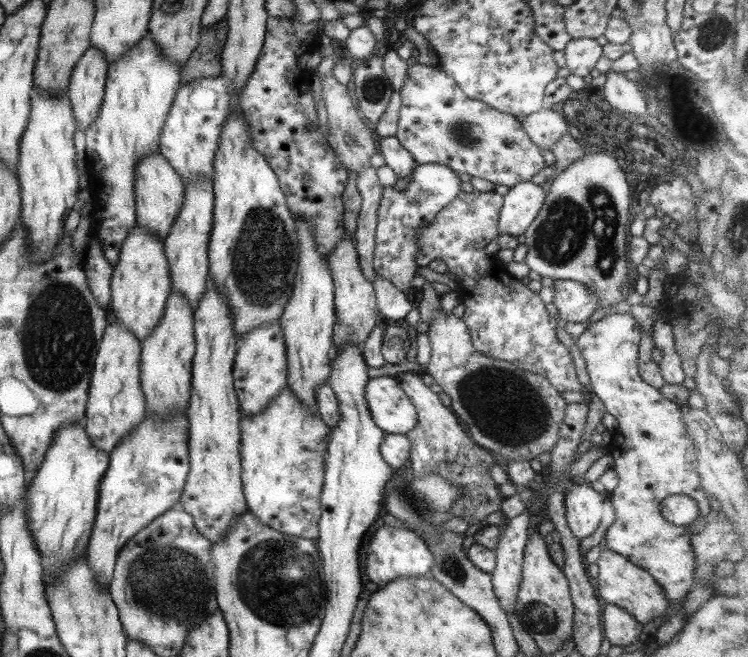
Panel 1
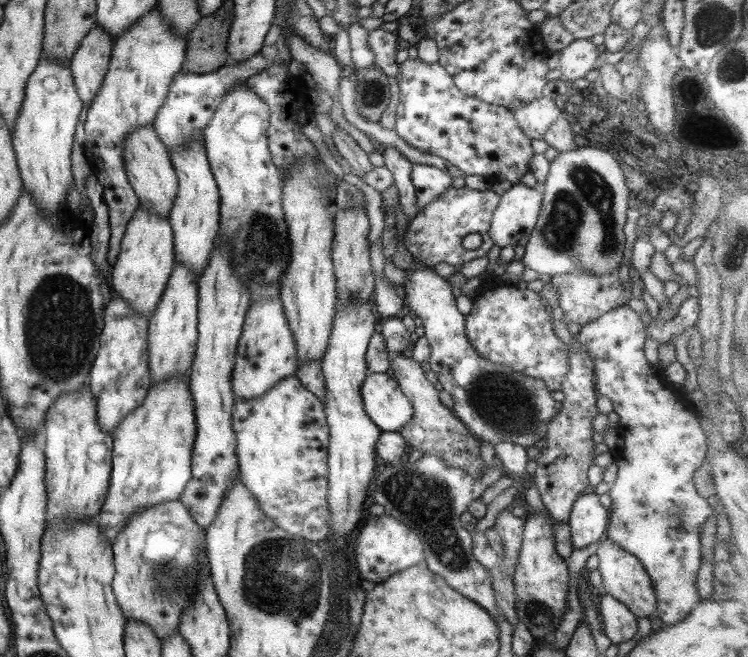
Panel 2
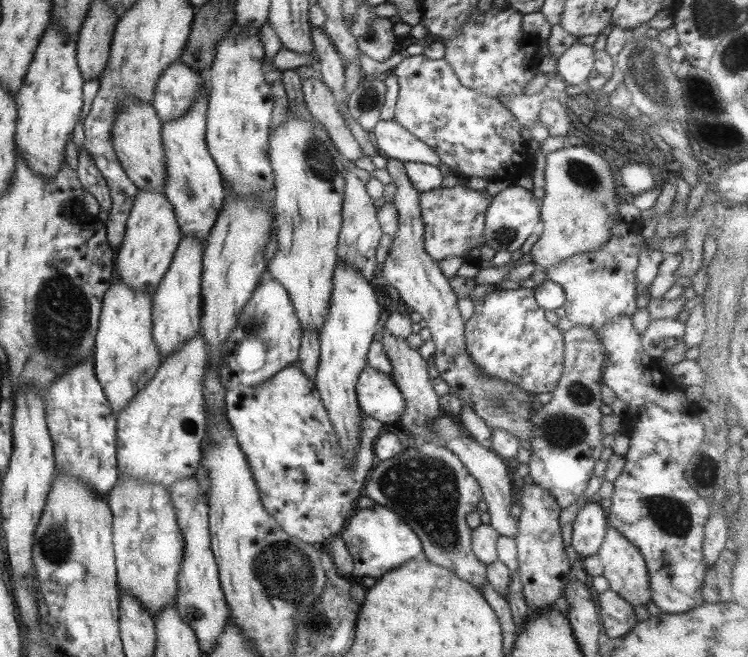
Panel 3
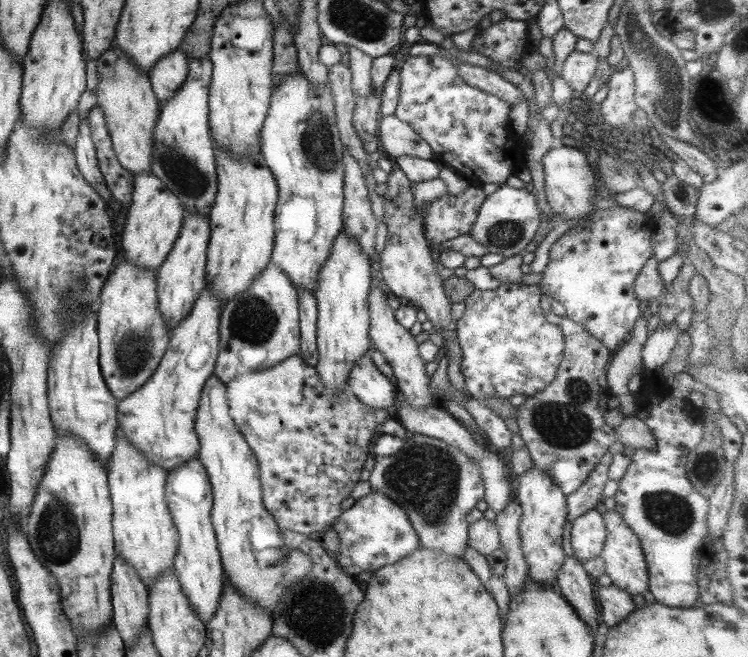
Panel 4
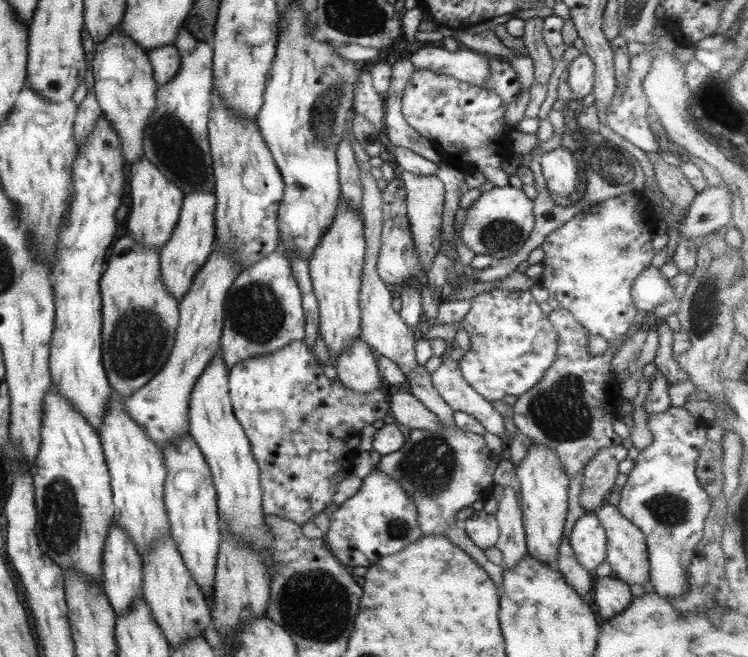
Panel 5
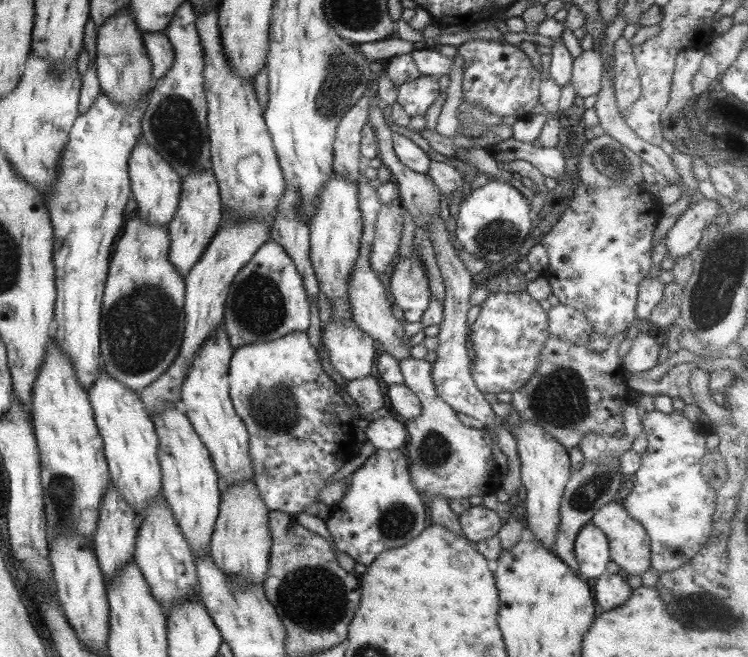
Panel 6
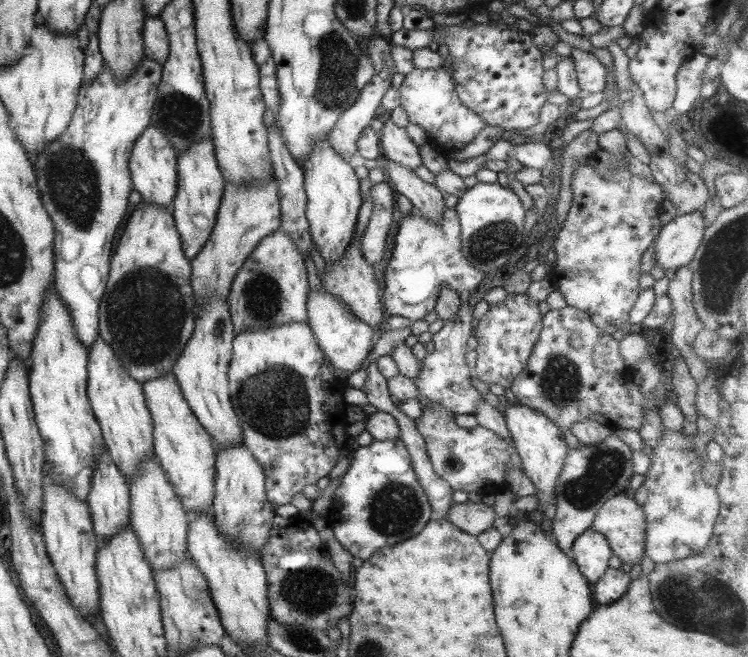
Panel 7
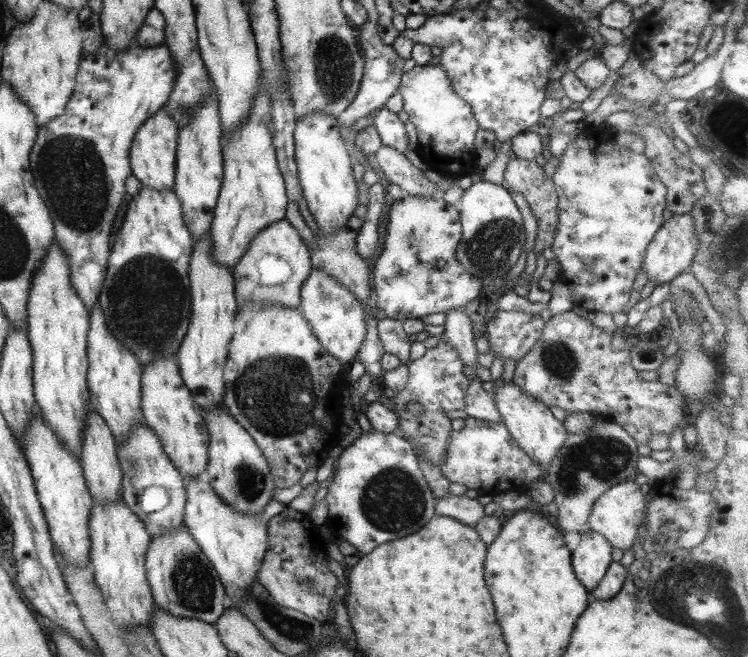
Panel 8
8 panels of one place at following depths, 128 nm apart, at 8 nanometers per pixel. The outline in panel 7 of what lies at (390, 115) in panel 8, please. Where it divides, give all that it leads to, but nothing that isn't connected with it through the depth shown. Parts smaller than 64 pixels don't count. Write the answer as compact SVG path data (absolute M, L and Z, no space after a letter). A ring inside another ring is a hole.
M386 116L383 127L378 132L381 158L399 163L403 167L415 169L421 165L418 147L411 142L403 127L399 127Z

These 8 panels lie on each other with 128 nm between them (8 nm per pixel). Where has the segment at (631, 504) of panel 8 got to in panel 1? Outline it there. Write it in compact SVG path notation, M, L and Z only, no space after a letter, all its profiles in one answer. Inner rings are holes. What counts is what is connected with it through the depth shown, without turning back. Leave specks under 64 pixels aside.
M602 547L600 555L596 560L598 574L594 580L597 584L597 594L609 604L615 604L627 611L633 618L642 625L665 615L665 609L669 605L663 590L653 580L653 577L641 567L633 565L629 559Z

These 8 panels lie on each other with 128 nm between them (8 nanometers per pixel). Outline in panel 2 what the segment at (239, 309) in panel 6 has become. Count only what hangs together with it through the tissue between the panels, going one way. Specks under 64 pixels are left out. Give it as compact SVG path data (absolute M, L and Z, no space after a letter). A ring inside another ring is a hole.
M279 297L257 301L245 313L235 351L233 370L231 371L231 388L235 398L253 399L265 394L277 381L294 375L295 341L283 317L283 307Z

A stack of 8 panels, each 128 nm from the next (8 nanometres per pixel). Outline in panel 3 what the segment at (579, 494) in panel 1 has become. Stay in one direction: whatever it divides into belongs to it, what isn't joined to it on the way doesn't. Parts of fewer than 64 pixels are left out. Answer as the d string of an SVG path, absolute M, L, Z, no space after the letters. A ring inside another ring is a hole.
M597 499L583 503L573 520L571 548L574 548L575 552L582 558L596 554L607 527L606 511L599 506Z

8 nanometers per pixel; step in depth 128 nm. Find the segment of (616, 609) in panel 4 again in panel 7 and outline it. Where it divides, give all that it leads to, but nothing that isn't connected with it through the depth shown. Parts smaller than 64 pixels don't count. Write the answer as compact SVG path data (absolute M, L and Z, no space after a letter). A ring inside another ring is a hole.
M607 567L601 578L591 584L593 603L599 602L599 605L606 605L621 598L621 595L627 591L629 582L629 576L620 568Z

